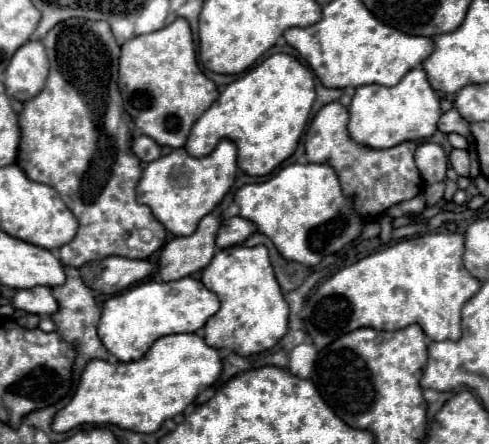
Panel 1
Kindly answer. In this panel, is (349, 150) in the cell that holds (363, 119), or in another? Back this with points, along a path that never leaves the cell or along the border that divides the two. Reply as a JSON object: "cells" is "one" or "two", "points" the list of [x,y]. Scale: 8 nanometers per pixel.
{"cells":"two","points":[[348,107],[349,120],[347,131],[349,137],[355,143],[370,147],[371,149],[390,149],[394,147]]}

